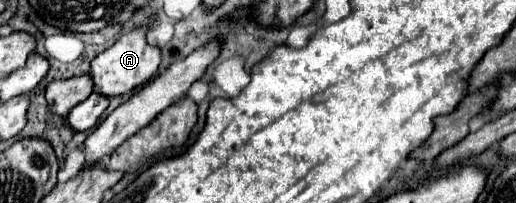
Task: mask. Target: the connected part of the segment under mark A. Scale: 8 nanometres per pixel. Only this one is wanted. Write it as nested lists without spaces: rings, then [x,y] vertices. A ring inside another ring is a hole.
[[[144,21],[140,27],[132,29],[130,33],[124,33],[112,47],[108,47],[106,51],[98,53],[92,59],[92,79],[102,95],[106,95],[106,97],[122,95],[126,91],[140,87],[142,83],[150,81],[154,77],[154,73],[160,65],[160,49],[146,41],[150,25],[152,25],[152,21]]]

